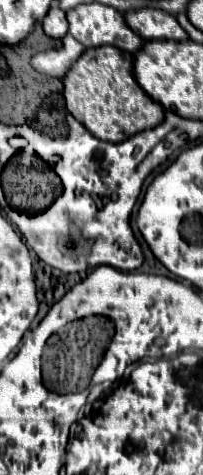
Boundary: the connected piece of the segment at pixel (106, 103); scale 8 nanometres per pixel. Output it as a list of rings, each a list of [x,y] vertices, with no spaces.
[[[117,47],[85,49],[63,77],[63,97],[67,111],[101,141],[119,143],[125,133],[135,135],[163,121],[163,107],[147,97],[133,77],[133,55]]]

